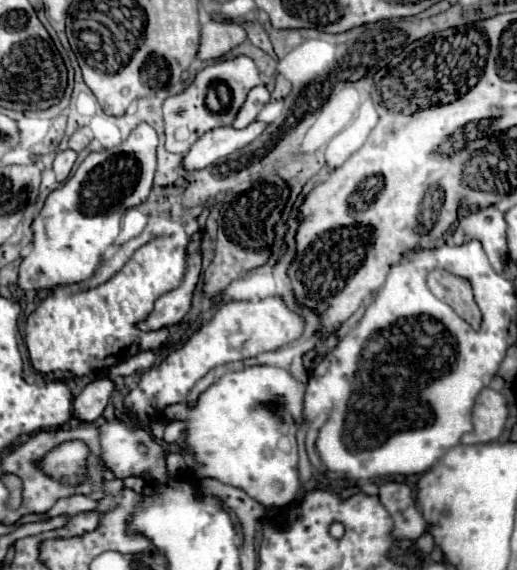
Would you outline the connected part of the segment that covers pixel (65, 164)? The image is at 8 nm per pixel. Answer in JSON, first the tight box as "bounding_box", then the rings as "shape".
{"bounding_box":[53,150,77,182],"shape":[[[73,150],[57,152],[55,162],[53,162],[53,172],[57,176],[57,182],[63,182],[69,176],[69,172],[71,172],[71,168],[75,164],[75,158],[77,158],[77,154]]]}

